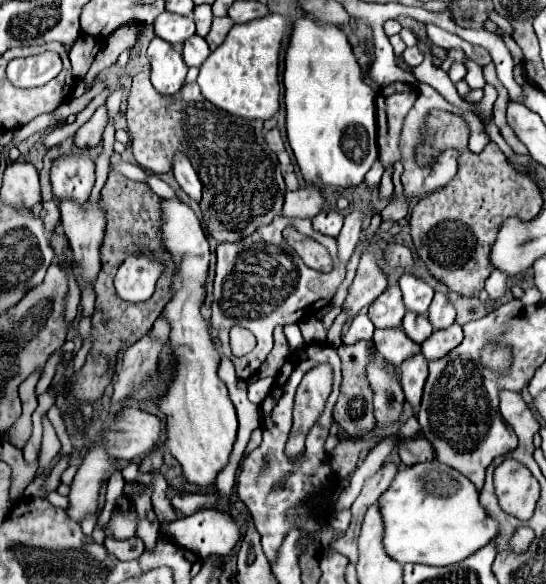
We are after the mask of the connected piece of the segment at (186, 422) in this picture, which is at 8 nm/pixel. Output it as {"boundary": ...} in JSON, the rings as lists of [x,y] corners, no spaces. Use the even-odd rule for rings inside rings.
{"boundary":[[[162,200],[162,214],[164,248],[172,252],[180,272],[174,280],[176,292],[162,312],[172,324],[170,342],[176,356],[176,376],[166,396],[158,402],[160,410],[168,420],[168,440],[165,441],[165,449],[170,450],[172,456],[180,462],[186,482],[196,492],[208,492],[216,484],[216,476],[226,468],[238,432],[236,410],[228,396],[228,388],[216,374],[220,358],[212,346],[208,322],[200,314],[210,260],[208,236],[204,232],[204,224],[184,202]]]}

